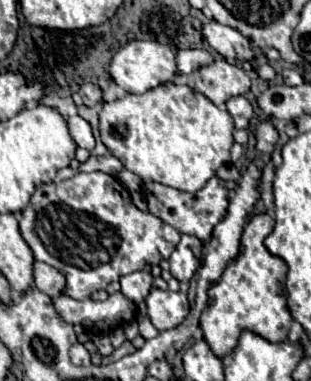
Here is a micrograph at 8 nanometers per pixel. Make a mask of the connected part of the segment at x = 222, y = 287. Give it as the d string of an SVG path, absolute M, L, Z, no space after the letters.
M268 213L254 215L244 227L240 255L226 267L218 285L212 285L210 289L210 303L200 317L200 329L204 333L204 341L218 359L226 359L234 351L240 331L244 329L258 333L270 343L280 343L288 335L292 323L284 295L288 267L282 259L272 257L264 247L264 239L272 233L272 229L274 219Z

